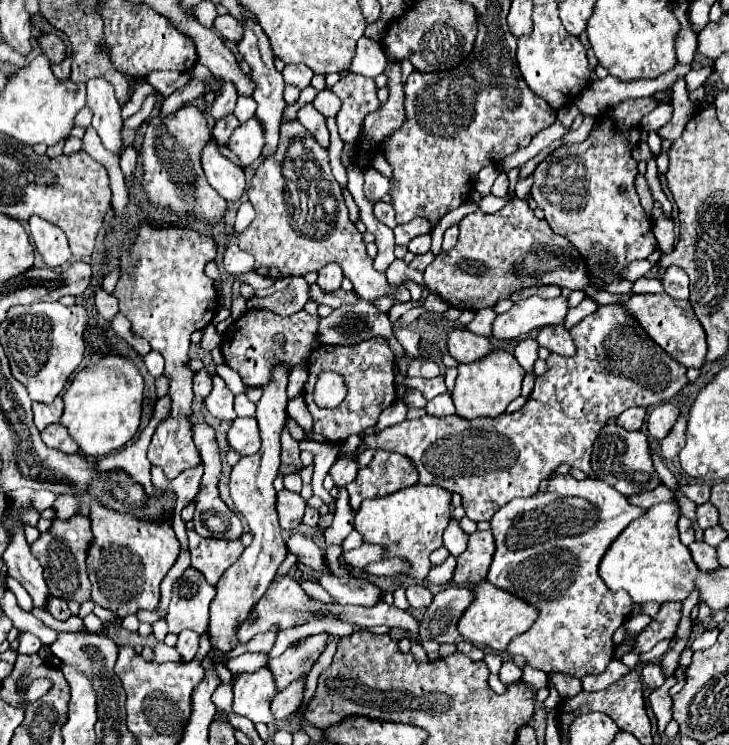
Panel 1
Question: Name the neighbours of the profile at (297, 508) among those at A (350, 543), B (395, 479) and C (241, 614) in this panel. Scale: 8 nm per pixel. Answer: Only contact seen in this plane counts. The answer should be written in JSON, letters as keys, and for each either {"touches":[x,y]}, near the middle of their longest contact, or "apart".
{"A":"apart","B":"apart","C":{"touches":[277,512]}}

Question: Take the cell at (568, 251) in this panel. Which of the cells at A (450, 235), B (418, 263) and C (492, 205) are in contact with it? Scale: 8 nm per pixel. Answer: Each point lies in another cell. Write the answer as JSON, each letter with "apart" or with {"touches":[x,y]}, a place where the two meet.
{"A":{"touches":[457,240]},"B":{"touches":[429,264]},"C":{"touches":[498,209]}}

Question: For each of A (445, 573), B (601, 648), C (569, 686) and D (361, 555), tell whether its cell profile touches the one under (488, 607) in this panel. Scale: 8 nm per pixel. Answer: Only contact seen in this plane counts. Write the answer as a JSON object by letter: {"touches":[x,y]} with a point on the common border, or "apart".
{"A":"apart","B":{"touches":[521,599]},"C":"apart","D":"apart"}

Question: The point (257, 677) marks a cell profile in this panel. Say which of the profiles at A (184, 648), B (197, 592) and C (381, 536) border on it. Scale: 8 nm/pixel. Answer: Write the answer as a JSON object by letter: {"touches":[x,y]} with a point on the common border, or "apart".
{"A":"apart","B":"apart","C":"apart"}

